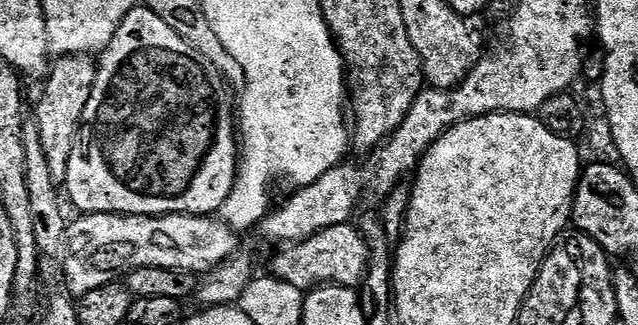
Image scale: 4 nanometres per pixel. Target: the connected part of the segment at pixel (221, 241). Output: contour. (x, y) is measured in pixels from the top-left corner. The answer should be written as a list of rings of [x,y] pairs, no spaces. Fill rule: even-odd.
[[[92,212],[77,218],[75,224],[73,221],[69,225],[72,246],[64,246],[64,255],[76,258],[76,270],[65,274],[72,274],[70,290],[78,298],[146,267],[209,274],[239,251],[239,233],[213,215],[123,216],[117,212]]]

